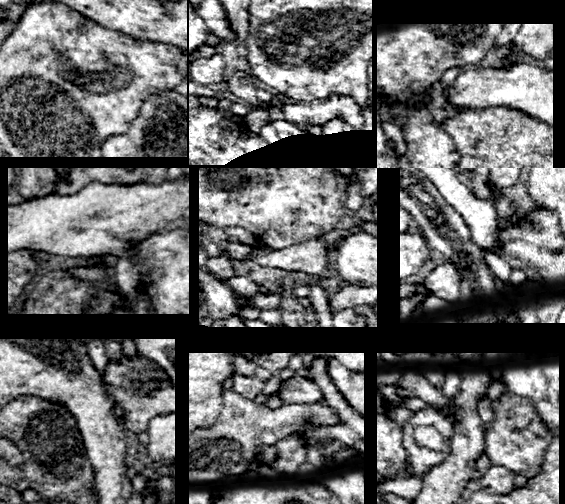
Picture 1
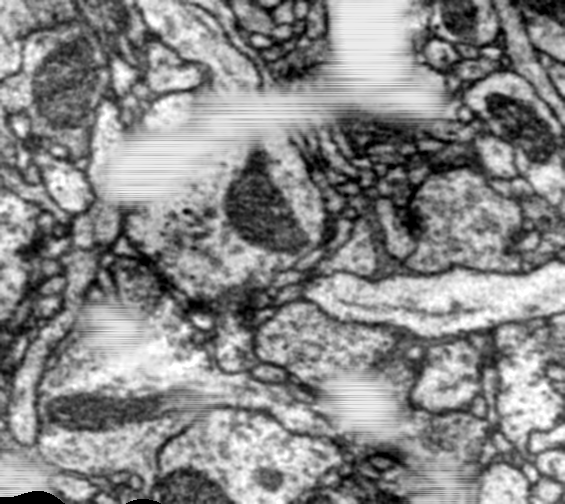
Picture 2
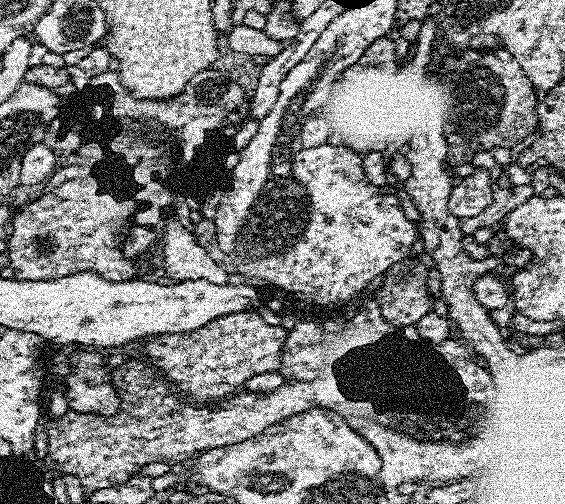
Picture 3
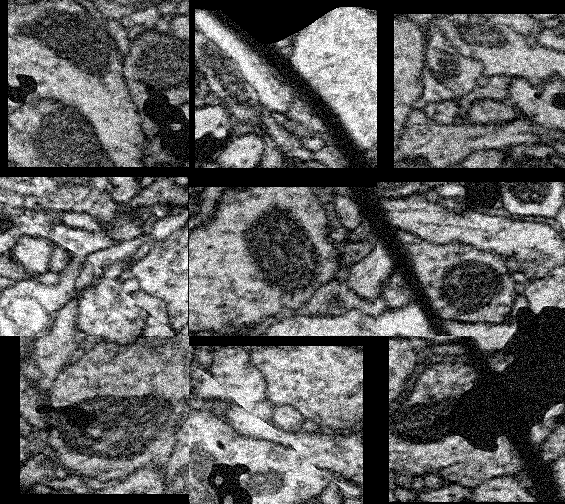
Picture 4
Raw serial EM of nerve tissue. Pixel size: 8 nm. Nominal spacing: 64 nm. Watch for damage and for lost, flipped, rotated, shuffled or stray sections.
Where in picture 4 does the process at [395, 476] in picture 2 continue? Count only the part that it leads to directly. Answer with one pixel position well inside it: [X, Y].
[504, 490]

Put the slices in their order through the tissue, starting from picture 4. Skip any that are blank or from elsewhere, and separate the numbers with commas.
4, 1, 3, 2

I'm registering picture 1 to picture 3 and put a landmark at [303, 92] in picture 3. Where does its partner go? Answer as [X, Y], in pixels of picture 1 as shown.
[452, 237]

